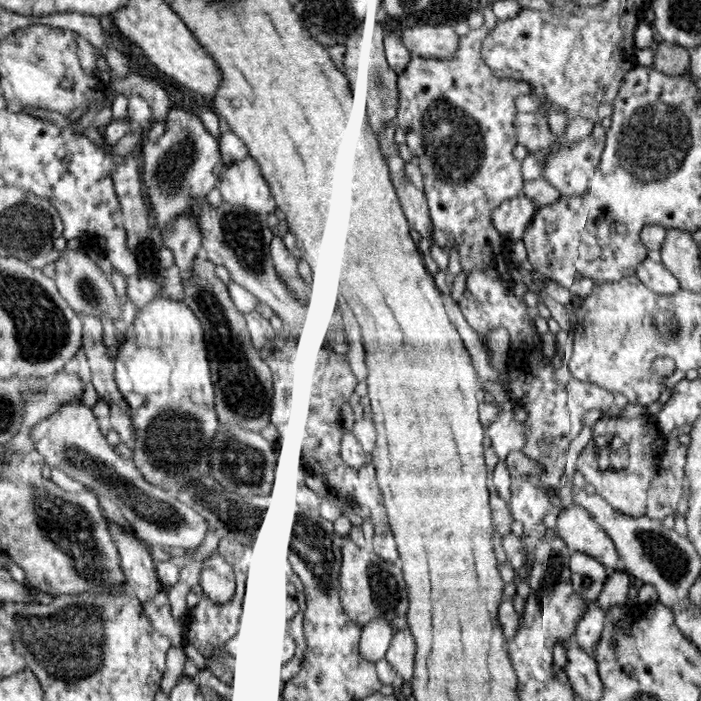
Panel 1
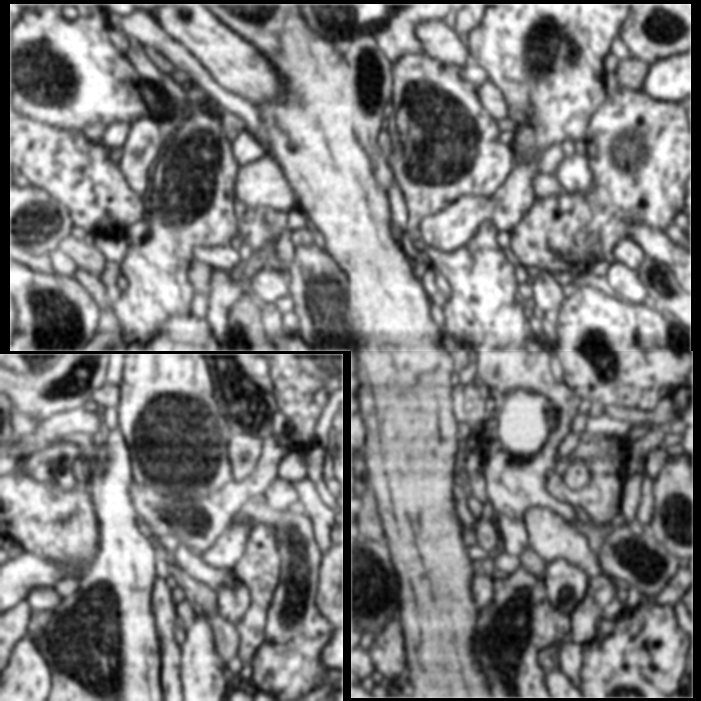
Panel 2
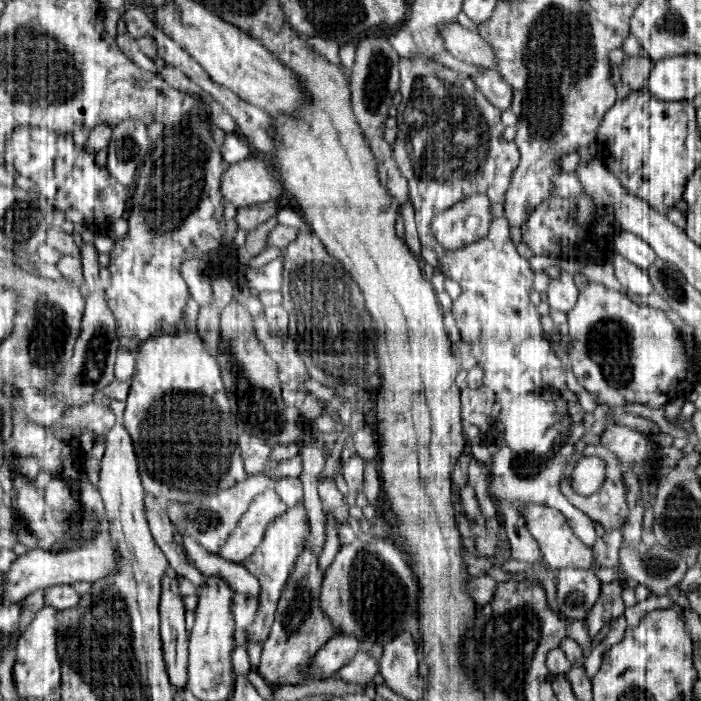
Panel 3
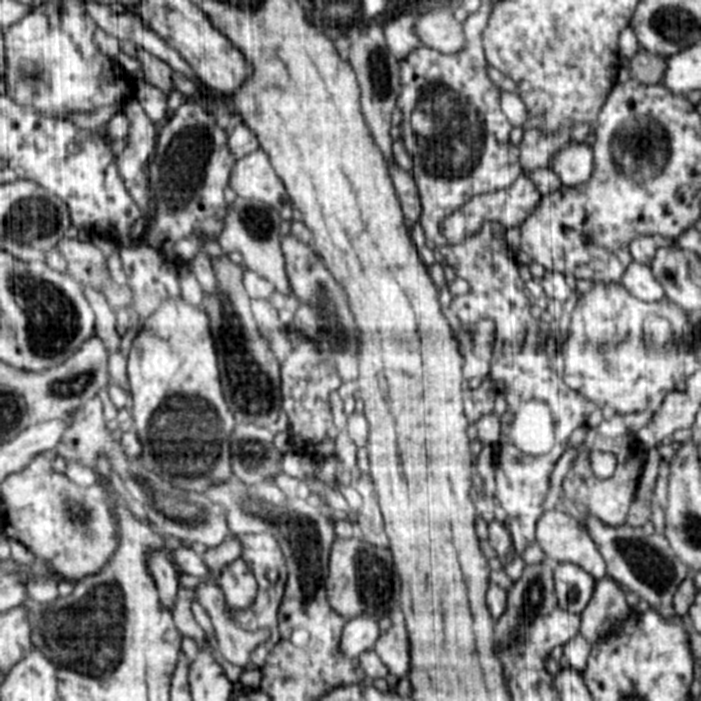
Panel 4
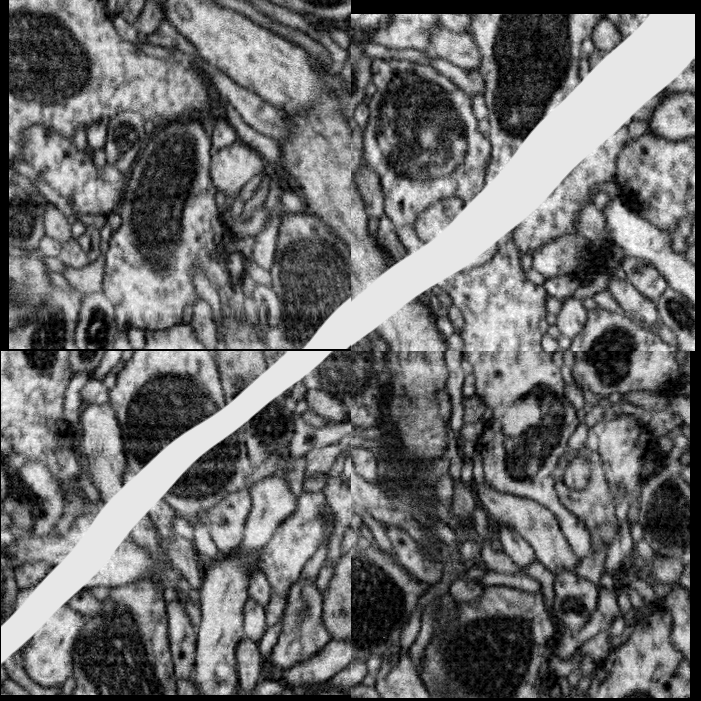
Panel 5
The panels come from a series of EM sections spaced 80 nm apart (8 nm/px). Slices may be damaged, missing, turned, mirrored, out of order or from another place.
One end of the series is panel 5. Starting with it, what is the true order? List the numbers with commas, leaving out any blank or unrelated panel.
5, 3, 2, 4, 1

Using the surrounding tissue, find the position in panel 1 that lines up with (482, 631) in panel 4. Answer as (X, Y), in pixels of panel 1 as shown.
(488, 643)

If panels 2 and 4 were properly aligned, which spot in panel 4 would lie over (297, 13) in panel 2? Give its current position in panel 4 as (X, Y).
(288, 9)

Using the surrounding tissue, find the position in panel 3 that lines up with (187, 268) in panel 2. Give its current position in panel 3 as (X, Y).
(178, 264)

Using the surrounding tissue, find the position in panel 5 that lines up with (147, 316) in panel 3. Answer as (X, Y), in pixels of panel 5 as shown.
(146, 305)

